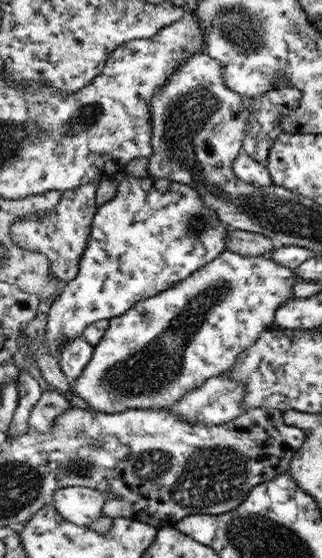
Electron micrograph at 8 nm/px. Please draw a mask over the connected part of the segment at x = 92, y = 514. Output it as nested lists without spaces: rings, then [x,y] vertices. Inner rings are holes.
[[[88,488],[54,490],[53,505],[67,520],[78,525],[90,525],[104,515],[107,492]]]

